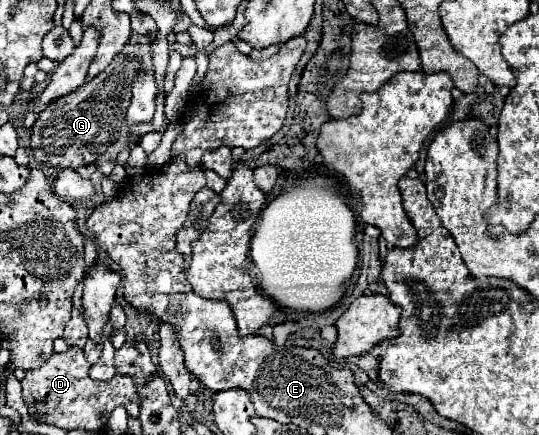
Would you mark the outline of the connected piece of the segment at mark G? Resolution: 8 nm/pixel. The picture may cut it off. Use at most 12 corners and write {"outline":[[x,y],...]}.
{"outline":[[135,33],[107,71],[51,103],[33,159],[77,171],[123,131],[131,83],[153,69]]}

